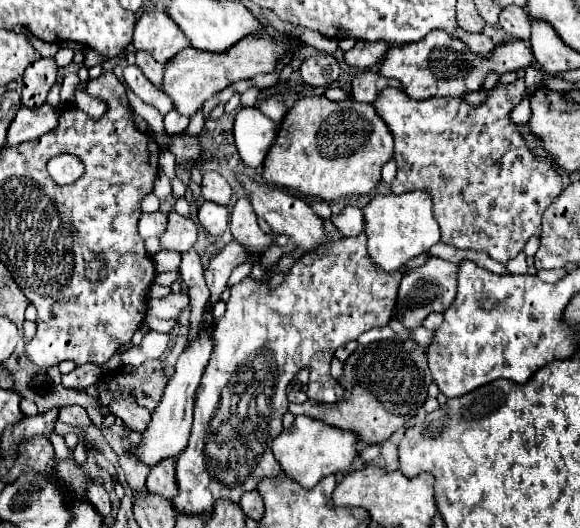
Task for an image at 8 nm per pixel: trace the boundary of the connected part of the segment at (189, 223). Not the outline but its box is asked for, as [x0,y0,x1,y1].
[161,212,197,252]

